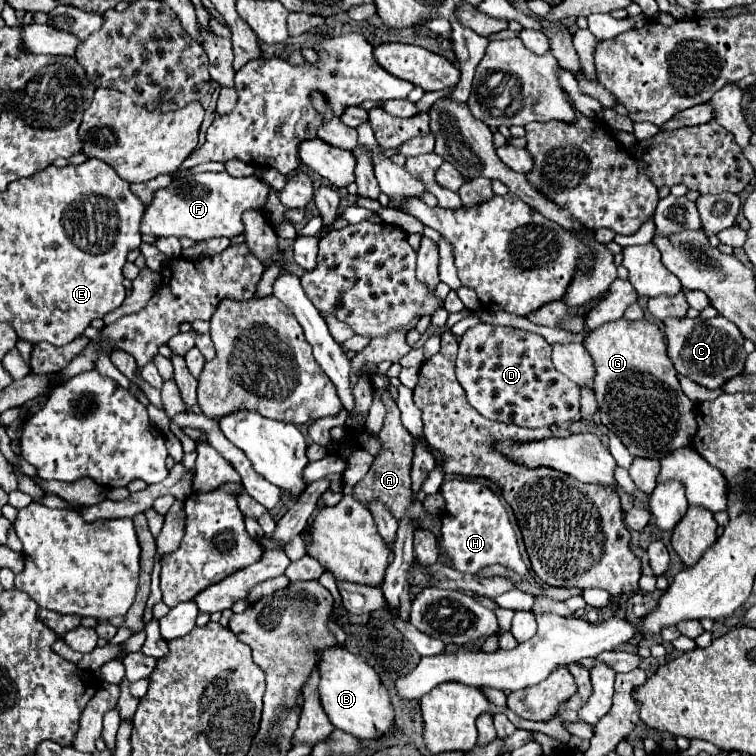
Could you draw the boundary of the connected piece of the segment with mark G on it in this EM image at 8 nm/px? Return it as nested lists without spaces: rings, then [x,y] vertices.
[[[626,319],[604,323],[602,327],[588,333],[588,337],[584,339],[584,347],[596,367],[594,391],[602,425],[618,435],[634,457],[662,459],[692,441],[692,437],[696,435],[696,407],[694,401],[690,401],[680,389],[676,369],[672,367],[672,361],[666,353],[664,335],[656,323],[646,319],[640,319],[636,323],[628,323]]]

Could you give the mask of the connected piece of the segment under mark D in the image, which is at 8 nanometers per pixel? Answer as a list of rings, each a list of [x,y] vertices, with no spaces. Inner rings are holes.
[[[478,323],[460,337],[456,378],[462,383],[470,405],[486,419],[518,427],[564,425],[580,413],[578,385],[558,373],[550,361],[550,345],[542,335]]]

